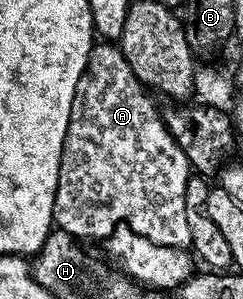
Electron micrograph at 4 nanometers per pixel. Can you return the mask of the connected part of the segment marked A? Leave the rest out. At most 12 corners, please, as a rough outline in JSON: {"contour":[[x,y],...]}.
{"contour":[[114,42],[92,46],[53,223],[190,248],[193,168]]}

